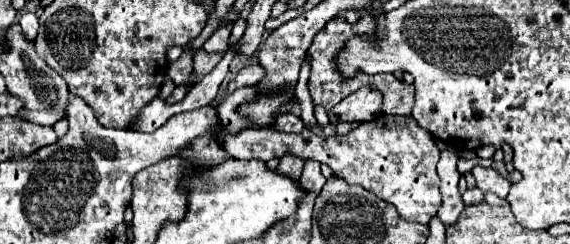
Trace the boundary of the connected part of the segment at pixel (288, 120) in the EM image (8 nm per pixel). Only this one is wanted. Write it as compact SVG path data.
M284 112L284 114L280 114L280 116L276 118L274 128L276 128L278 132L302 132L302 130L304 130L304 124L302 124L302 120L300 120L298 116L294 116L294 114L290 114L290 112Z

